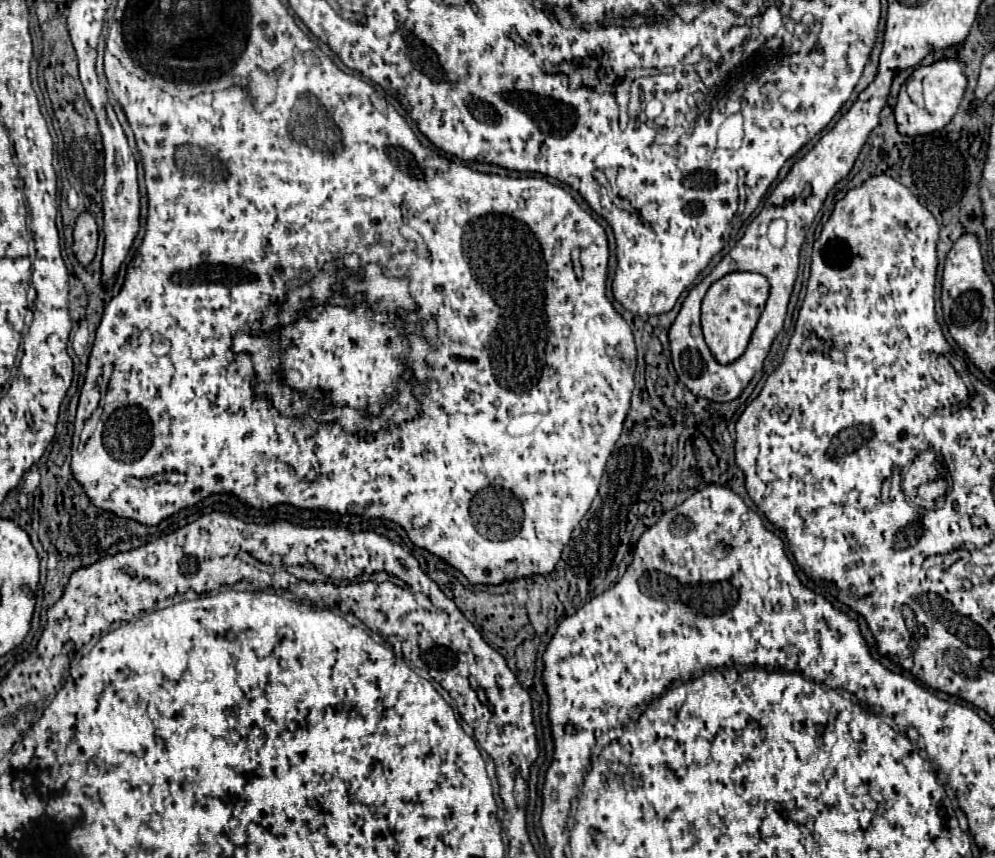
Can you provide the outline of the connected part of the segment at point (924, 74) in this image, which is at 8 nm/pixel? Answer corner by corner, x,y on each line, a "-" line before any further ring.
943,58
933,62
931,66
919,66
915,68
915,72
911,74
913,78
921,78
923,80
923,96
925,96
925,104
917,106
905,88
901,88
899,92
899,100
895,106
895,118
897,118
897,126
901,134
927,134
927,132
935,132
941,130
943,126
947,126
953,118
953,114
957,112
965,88
967,88
967,76
965,76
965,66
959,58

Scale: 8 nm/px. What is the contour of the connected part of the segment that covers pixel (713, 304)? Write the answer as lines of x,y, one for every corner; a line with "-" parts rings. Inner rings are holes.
731,272
717,280
705,294
701,304
701,326
705,342
719,364
731,364
743,356
751,332
765,308
769,296
769,282
765,276
755,272

